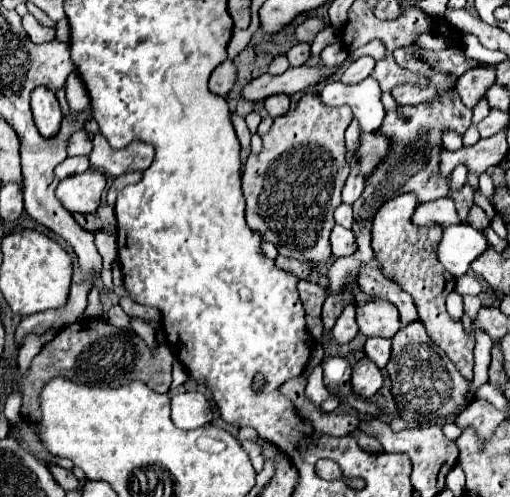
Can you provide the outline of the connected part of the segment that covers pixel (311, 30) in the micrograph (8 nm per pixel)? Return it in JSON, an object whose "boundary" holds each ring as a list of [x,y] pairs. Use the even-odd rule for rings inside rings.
{"boundary":[[[309,18],[309,20],[305,20],[301,26],[297,26],[297,30],[295,30],[295,38],[299,40],[299,42],[313,42],[313,38],[317,36],[317,32],[321,32],[325,28],[325,24],[321,22],[321,20],[317,20],[317,18]]]}

